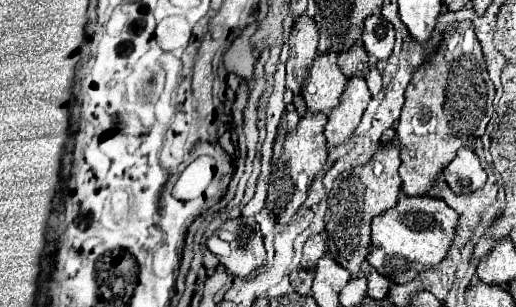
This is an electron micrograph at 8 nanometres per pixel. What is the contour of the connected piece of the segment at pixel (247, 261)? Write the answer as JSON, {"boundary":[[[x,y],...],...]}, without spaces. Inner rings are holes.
{"boundary":[[[254,218],[228,220],[208,238],[208,250],[234,276],[246,278],[266,264],[266,248]]]}

